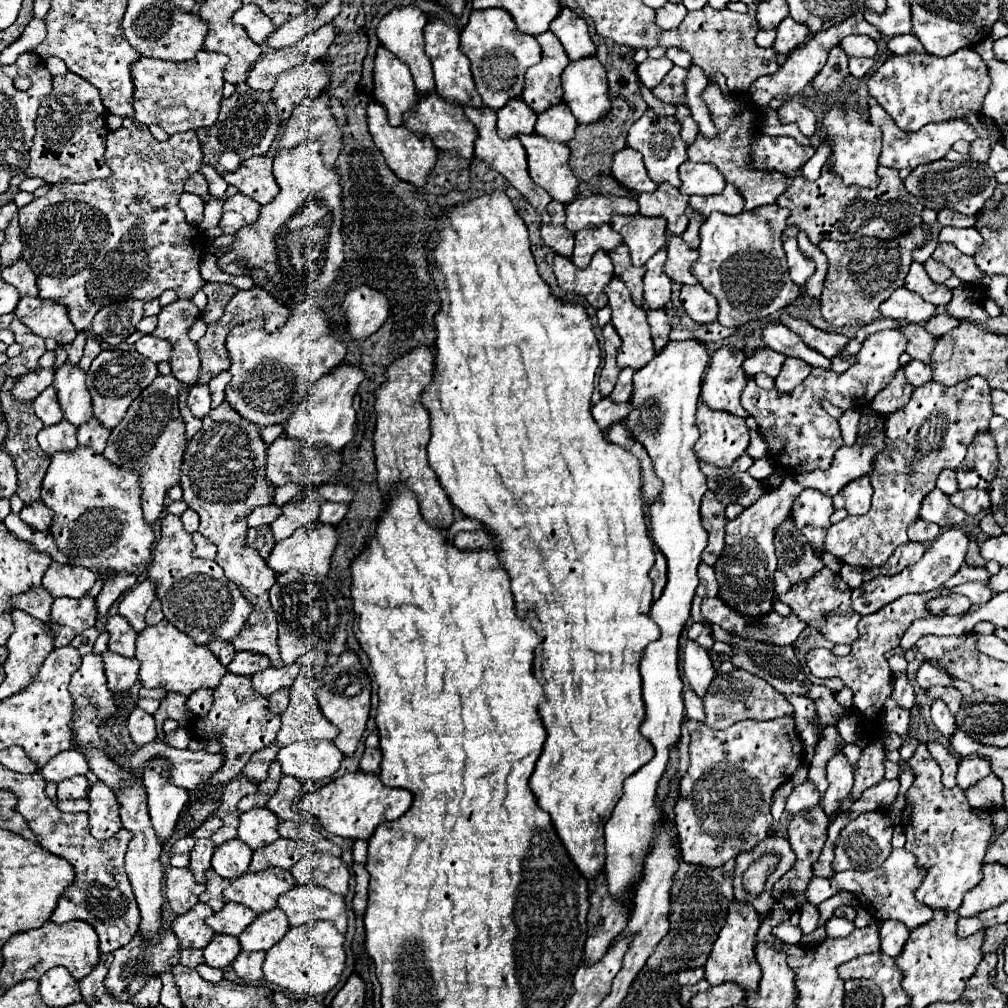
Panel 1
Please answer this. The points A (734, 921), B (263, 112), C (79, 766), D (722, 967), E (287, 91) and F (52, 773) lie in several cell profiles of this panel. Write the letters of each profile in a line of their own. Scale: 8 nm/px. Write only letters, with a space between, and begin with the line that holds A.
A D
B
C F
E

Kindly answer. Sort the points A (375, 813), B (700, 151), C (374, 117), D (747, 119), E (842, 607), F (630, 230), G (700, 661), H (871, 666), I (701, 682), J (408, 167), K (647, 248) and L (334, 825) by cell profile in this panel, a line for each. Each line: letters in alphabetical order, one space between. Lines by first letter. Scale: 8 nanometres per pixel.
A L
B D
C J
E
F K
G I
H

